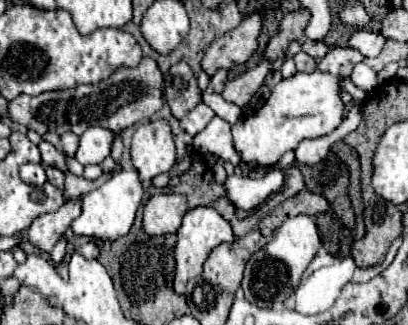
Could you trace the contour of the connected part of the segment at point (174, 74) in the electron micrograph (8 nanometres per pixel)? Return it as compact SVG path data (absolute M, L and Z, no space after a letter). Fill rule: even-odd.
M180 61L170 67L168 77L164 81L164 97L176 119L182 119L202 101L202 91L198 89L196 77L188 63Z

